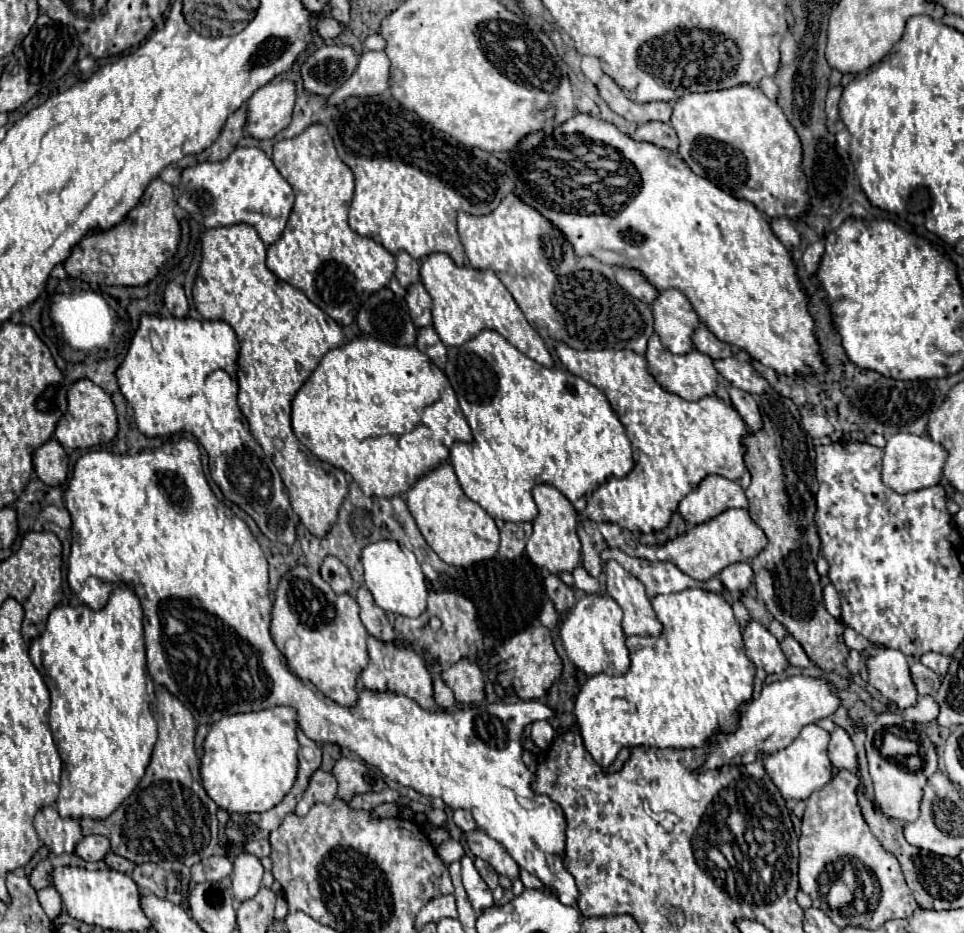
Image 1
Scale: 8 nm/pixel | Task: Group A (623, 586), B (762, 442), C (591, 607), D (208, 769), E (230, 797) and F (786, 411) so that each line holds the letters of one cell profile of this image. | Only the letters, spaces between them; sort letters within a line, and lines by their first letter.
A
B F
C
D E

